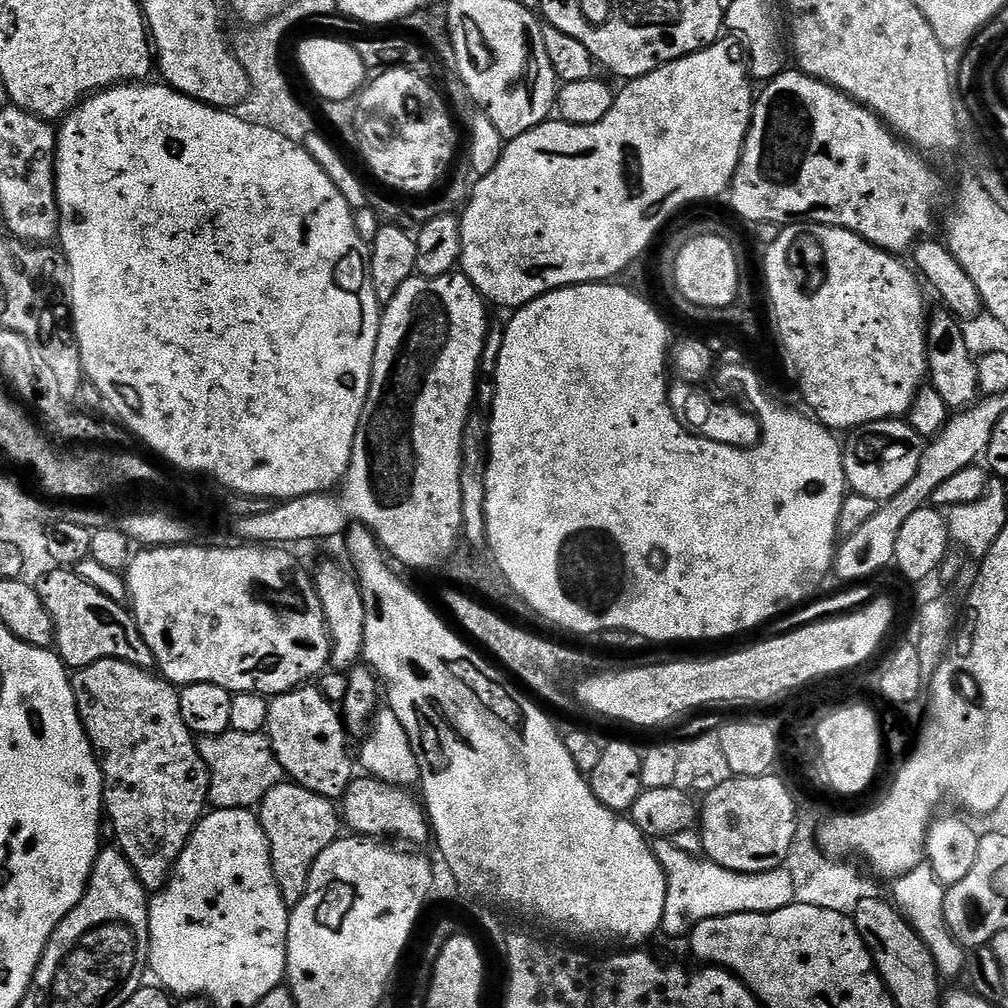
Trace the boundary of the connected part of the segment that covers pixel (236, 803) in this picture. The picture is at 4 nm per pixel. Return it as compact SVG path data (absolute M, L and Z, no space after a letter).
M229 730L220 736L202 736L198 747L208 767L208 804L213 809L255 809L274 786L285 783L282 766L264 732L242 734Z

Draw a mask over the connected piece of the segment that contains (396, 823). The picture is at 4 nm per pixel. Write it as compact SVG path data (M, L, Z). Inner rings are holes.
M375 778L353 779L352 785L349 786L348 792L342 801L342 820L345 825L348 824L353 833L359 834L364 838L388 838L384 836L393 836L396 840L405 840L405 845L416 846L412 844L429 843L430 840L430 821L428 813L424 811L424 805L419 799L416 800L411 795L409 789L396 788L392 784L386 784L382 780Z

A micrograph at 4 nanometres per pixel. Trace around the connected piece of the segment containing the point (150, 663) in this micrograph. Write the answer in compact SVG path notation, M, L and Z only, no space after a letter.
M57 566L52 570L53 572L46 573L40 581L35 581L34 587L38 598L42 598L42 606L46 606L46 610L54 622L55 651L69 669L79 670L99 660L124 660L139 668L149 670L156 668L156 659L138 630L136 617L124 604L115 604L113 600L106 598L106 594L94 590L94 586L90 586L90 582L82 582L82 578L74 570Z

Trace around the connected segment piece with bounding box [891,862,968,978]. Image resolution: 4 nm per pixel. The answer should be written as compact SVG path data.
M926 862L920 864L910 873L897 877L891 888L894 892L893 904L930 950L941 977L958 976L961 973L963 975L968 966L968 954L964 947L957 943L947 926L944 916L944 900L947 889L945 885L938 882L933 868Z

